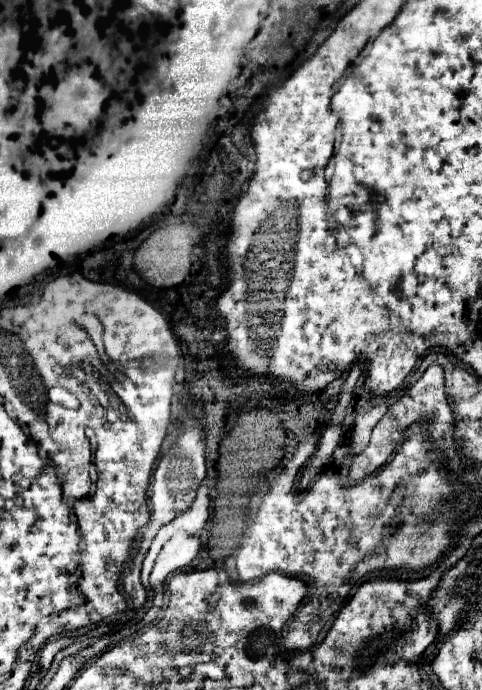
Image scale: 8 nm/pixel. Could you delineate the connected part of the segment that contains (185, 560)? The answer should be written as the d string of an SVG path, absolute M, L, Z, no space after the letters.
M176 532L172 536L172 540L168 542L168 546L164 546L156 558L154 570L150 574L150 584L152 590L156 592L158 588L164 588L164 580L170 572L182 570L184 566L188 566L196 554L200 550L200 536L194 534L186 534L186 532Z

